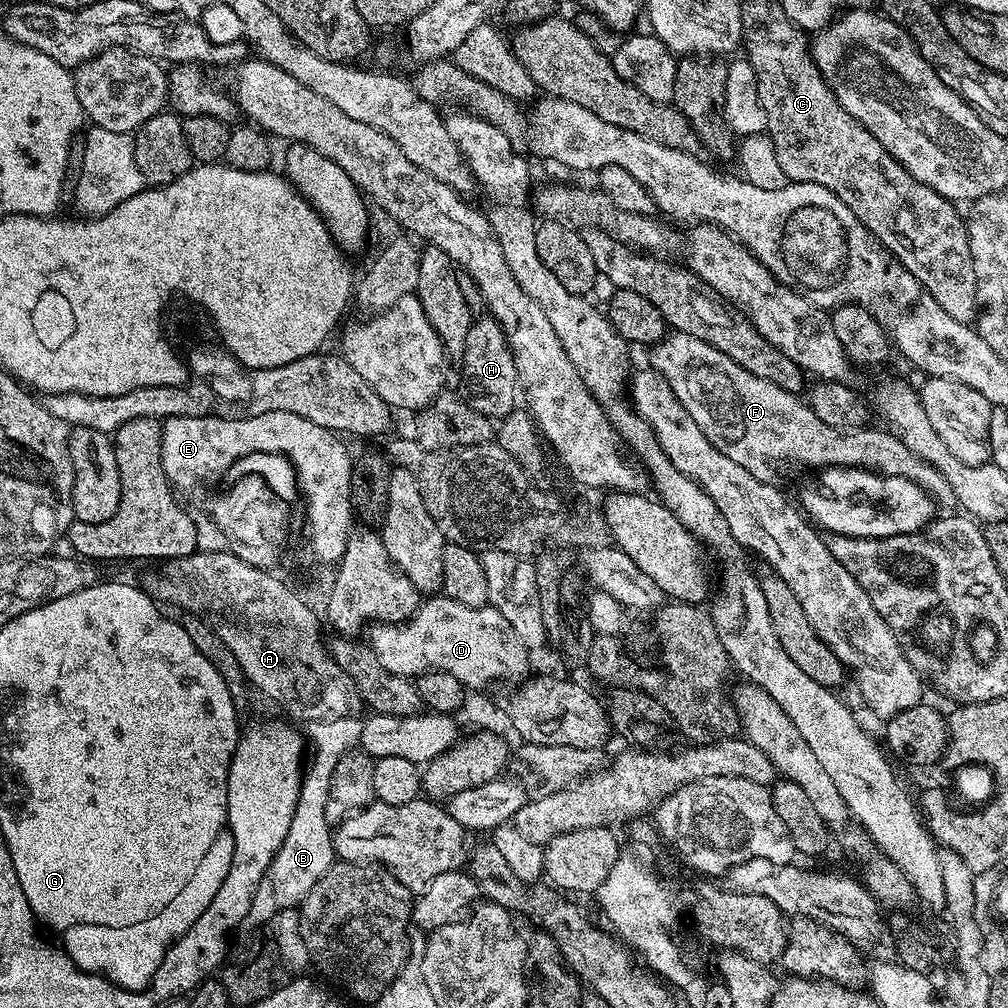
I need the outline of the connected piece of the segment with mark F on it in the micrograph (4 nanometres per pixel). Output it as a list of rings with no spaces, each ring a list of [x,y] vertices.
[[[673,331],[671,335],[665,335],[651,345],[653,364],[651,367],[670,386],[670,390],[674,390],[686,414],[690,414],[690,418],[698,422],[698,430],[702,430],[710,443],[718,450],[722,450],[722,454],[726,454],[726,458],[738,462],[738,466],[742,466],[746,471],[763,477],[764,467],[767,464],[805,464],[806,467],[812,468],[808,470],[867,468],[883,477],[902,476],[915,484],[921,484],[937,505],[957,503],[954,490],[943,474],[930,462],[914,454],[889,430],[883,427],[868,428],[868,426],[842,430],[828,426],[797,393],[782,390],[782,386],[766,378],[758,378],[758,374],[752,374],[750,370],[734,362],[734,358],[722,354],[722,350],[707,344],[702,338],[677,331]]]

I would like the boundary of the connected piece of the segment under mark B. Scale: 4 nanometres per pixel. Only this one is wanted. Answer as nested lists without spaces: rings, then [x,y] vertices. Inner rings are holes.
[[[357,715],[338,719],[314,720],[306,728],[306,738],[310,747],[307,766],[301,777],[298,806],[286,838],[268,868],[266,877],[272,890],[273,900],[280,906],[299,907],[306,894],[313,889],[318,878],[325,874],[336,862],[332,846],[332,828],[326,822],[326,802],[329,801],[330,779],[342,754],[351,751],[360,743],[364,720]]]

